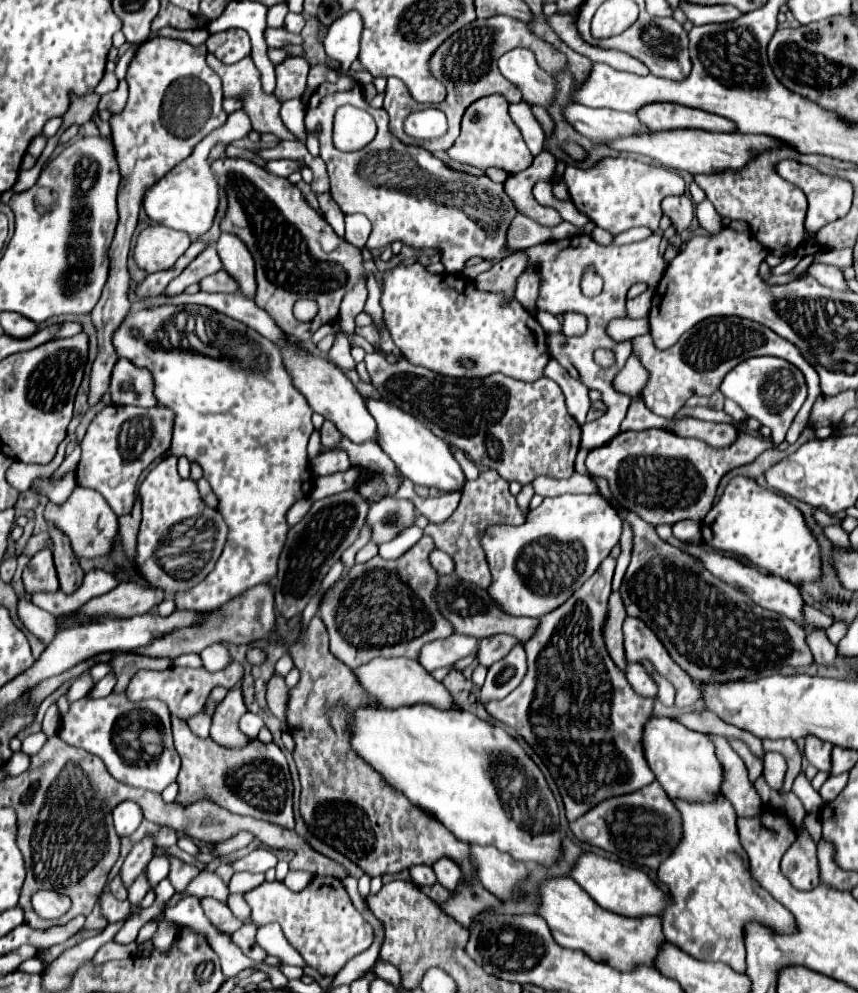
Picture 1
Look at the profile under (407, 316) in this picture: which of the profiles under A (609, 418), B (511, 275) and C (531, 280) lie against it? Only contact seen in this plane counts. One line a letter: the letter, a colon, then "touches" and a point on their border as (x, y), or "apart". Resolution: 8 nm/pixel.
A: touches (547, 346)
B: touches (492, 291)
C: touches (522, 304)

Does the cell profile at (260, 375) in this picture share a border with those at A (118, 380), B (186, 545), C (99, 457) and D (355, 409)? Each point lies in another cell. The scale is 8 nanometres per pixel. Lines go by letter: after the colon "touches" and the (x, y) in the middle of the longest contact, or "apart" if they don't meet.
A: touches (148, 370)
B: touches (218, 557)
C: touches (172, 427)
D: touches (292, 380)

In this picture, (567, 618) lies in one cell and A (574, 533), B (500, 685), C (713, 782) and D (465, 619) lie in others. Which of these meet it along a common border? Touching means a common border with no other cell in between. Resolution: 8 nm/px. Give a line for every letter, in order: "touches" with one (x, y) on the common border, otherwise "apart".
A: touches (577, 590)
B: touches (520, 681)
C: touches (643, 752)
D: touches (534, 633)

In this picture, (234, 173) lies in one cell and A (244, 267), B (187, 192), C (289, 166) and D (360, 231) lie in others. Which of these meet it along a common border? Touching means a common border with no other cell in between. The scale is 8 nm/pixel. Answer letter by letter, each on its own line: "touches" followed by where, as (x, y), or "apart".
A: touches (250, 254)
B: touches (214, 175)
C: touches (273, 174)
D: touches (352, 244)

